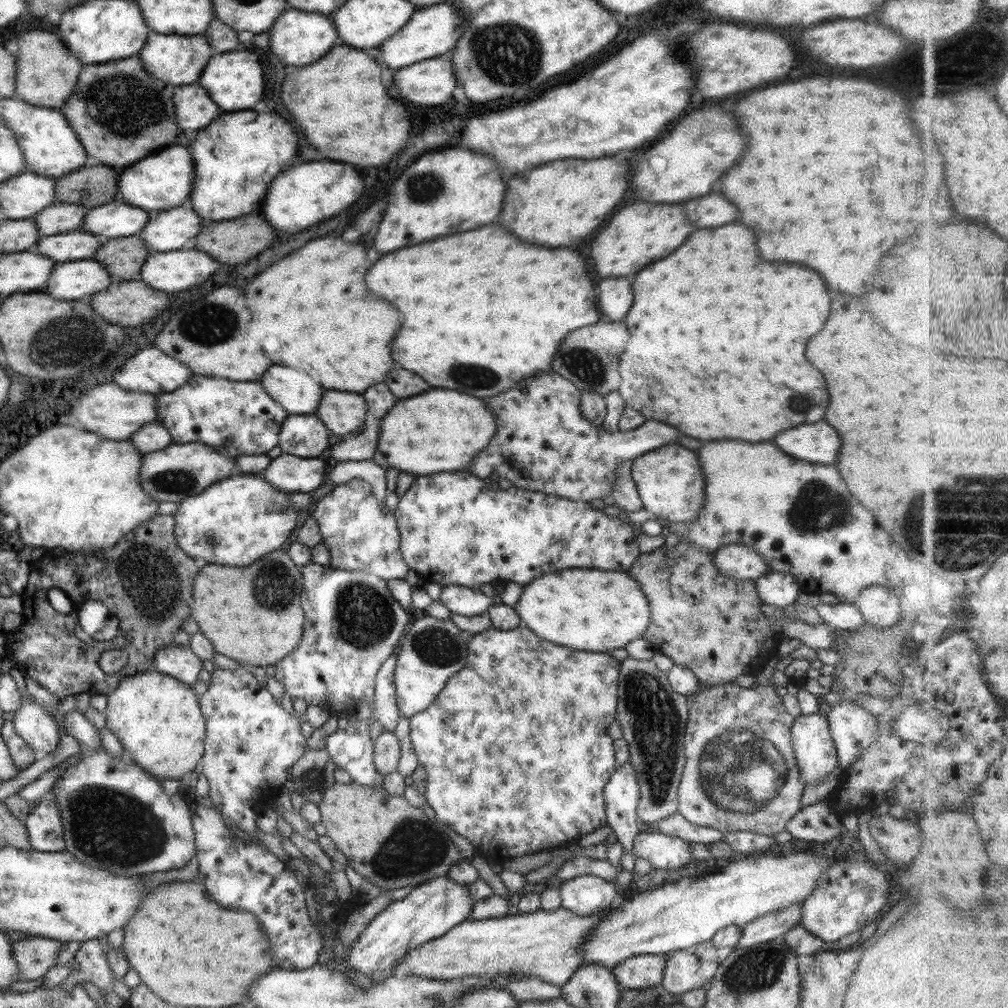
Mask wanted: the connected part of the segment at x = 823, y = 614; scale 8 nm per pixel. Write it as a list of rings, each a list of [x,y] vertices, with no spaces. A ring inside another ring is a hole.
[[[819,602],[814,609],[820,622],[829,629],[850,631],[858,624],[865,623],[856,606],[851,603],[829,605]]]

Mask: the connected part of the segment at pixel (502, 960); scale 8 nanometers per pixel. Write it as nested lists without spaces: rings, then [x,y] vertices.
[[[621,893],[616,894],[611,904],[585,916],[560,906],[554,911],[537,910],[501,918],[467,918],[443,936],[410,950],[394,966],[404,967],[411,975],[431,977],[437,981],[466,979],[467,976],[495,979],[504,974],[521,974],[560,988],[570,980],[571,973],[584,964],[580,946],[590,935],[590,929],[602,922],[612,907],[619,906],[625,898]]]

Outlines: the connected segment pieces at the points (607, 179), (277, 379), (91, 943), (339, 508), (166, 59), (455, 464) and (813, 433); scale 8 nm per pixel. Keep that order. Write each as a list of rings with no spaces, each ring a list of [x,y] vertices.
[[[557,160],[533,168],[505,184],[503,206],[497,224],[509,228],[519,240],[545,248],[569,246],[593,232],[613,212],[627,190],[627,166],[623,160]]]
[[[269,366],[258,383],[288,415],[313,415],[321,396],[321,388],[305,372],[293,368]]]
[[[96,938],[81,941],[73,960],[69,975],[60,984],[63,991],[70,993],[75,985],[91,982],[101,992],[113,992],[116,979],[108,969],[106,951],[101,948]]]
[[[353,479],[334,488],[310,514],[317,523],[321,543],[328,550],[329,568],[366,571],[377,578],[403,579],[410,568],[399,554],[399,531],[391,510],[375,500],[371,487],[361,479]]]
[[[149,30],[138,52],[142,67],[151,76],[174,87],[197,82],[200,72],[212,56],[208,42],[200,35],[179,36],[159,34]]]
[[[437,388],[395,402],[387,416],[383,416],[379,430],[375,452],[370,459],[381,468],[397,468],[416,476],[465,470],[471,456],[488,443],[495,427],[493,416],[481,400]]]
[[[825,422],[799,424],[795,428],[779,432],[773,438],[773,442],[787,456],[797,458],[797,460],[815,462],[815,464],[835,462],[837,448],[839,448],[837,432]]]

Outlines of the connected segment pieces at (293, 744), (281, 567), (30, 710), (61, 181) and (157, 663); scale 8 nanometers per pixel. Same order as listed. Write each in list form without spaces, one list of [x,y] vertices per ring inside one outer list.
[[[215,667],[213,672],[211,672],[209,678],[209,684],[207,685],[207,689],[203,694],[196,697],[197,705],[199,705],[199,709],[201,709],[201,715],[205,720],[205,738],[203,740],[203,754],[201,755],[200,761],[203,766],[201,766],[201,773],[205,779],[207,779],[207,783],[209,783],[208,797],[211,800],[212,806],[223,816],[227,816],[229,820],[233,820],[236,824],[237,828],[245,831],[246,834],[253,837],[253,831],[258,831],[257,823],[256,823],[256,814],[257,810],[252,810],[251,806],[253,806],[253,802],[257,800],[257,798],[261,798],[261,796],[265,796],[265,794],[269,794],[269,792],[273,792],[273,790],[277,790],[277,788],[282,788],[286,784],[285,778],[287,775],[287,770],[293,767],[293,764],[297,762],[303,755],[304,752],[307,751],[306,747],[306,739],[301,736],[301,728],[300,724],[302,718],[299,716],[291,716],[291,714],[287,714],[281,705],[276,703],[274,698],[271,696],[271,693],[266,689],[266,686],[262,683],[259,683],[255,677],[253,677],[252,669],[244,669],[243,667],[235,667],[234,669],[222,669]]]
[[[283,548],[267,552],[247,568],[225,568],[207,564],[197,572],[193,580],[191,618],[197,622],[199,632],[211,643],[215,653],[251,668],[274,665],[296,647],[302,635],[304,614],[300,607],[299,588],[299,567],[291,562]]]
[[[21,696],[19,708],[13,712],[12,726],[36,756],[44,757],[57,750],[59,734],[54,718],[27,697]]]
[[[91,162],[54,180],[54,202],[82,205],[85,209],[117,200],[117,170]]]
[[[169,644],[155,649],[152,670],[191,687],[201,670],[201,660],[185,645]]]

